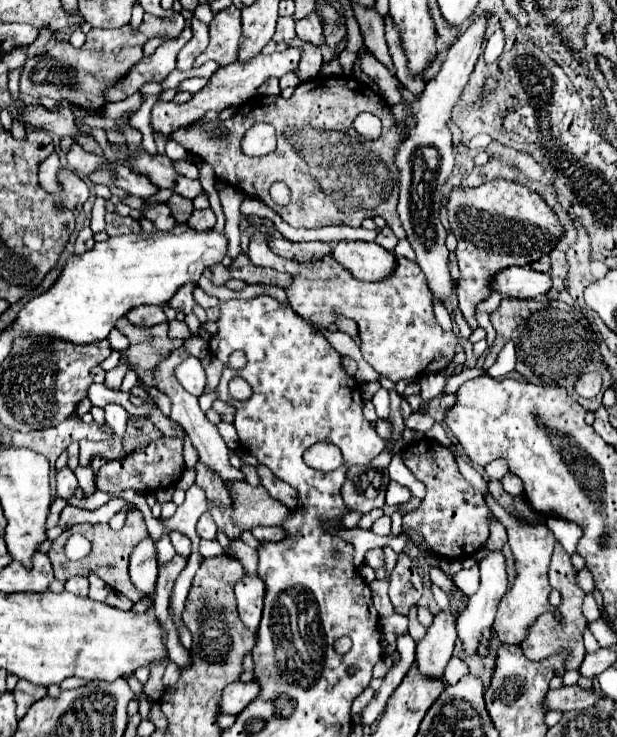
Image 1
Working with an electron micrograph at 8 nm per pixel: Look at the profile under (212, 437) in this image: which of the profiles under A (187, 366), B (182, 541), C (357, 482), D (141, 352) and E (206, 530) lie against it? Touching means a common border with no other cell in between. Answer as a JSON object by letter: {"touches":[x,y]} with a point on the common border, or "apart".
{"A":{"touches":[179,382]},"B":"apart","C":"apart","D":{"touches":[166,358]},"E":"apart"}

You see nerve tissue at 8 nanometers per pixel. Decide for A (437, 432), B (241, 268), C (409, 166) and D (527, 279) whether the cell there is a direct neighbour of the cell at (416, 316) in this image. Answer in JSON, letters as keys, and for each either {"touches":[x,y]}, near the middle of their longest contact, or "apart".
{"A":"apart","B":{"touches":[272,270]},"C":{"touches":[424,278]},"D":"apart"}

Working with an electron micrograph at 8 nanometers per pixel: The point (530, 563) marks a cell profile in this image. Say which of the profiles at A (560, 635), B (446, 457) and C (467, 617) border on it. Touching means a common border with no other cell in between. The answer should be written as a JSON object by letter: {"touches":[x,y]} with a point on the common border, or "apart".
{"A":{"touches":[538,618]},"B":{"touches":[489,507]},"C":{"touches":[497,607]}}

